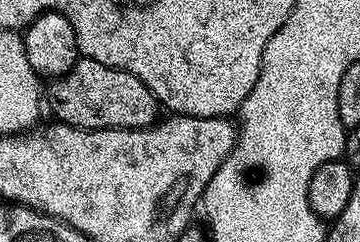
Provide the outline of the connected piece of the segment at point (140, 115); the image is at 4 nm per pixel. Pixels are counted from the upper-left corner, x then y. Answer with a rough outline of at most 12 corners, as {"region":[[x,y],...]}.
{"region":[[80,56],[45,89],[56,122],[145,129],[159,100],[137,75]]}

